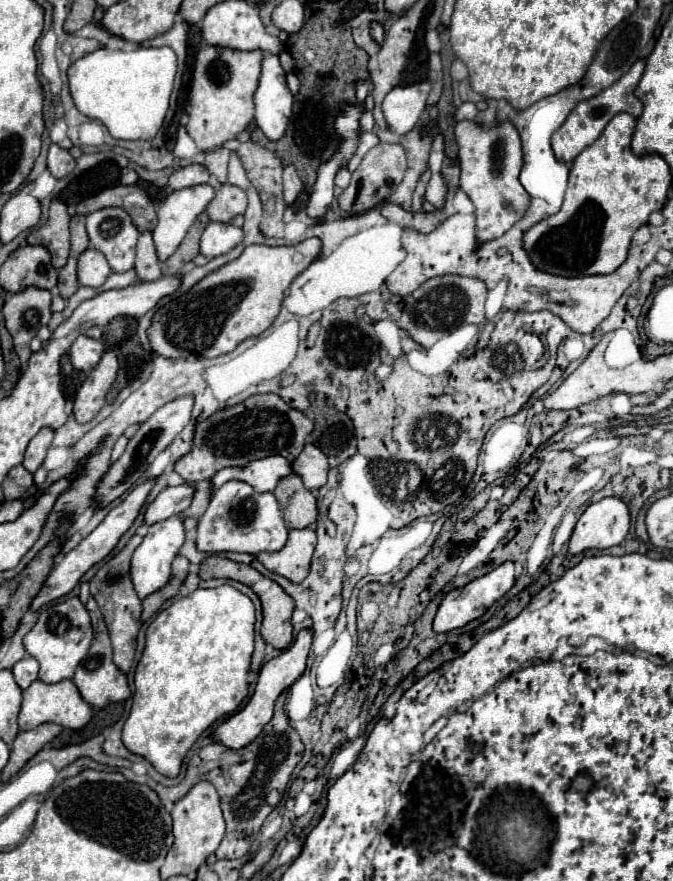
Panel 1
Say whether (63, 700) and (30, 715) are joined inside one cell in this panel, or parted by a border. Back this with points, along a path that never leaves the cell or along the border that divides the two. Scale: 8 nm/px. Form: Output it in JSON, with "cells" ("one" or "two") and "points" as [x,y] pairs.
{"cells":"one","points":[[45,716]]}

